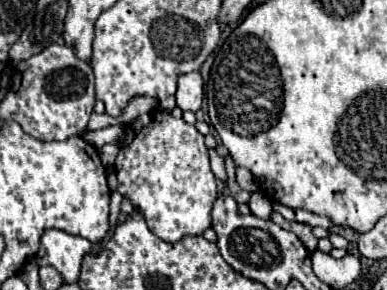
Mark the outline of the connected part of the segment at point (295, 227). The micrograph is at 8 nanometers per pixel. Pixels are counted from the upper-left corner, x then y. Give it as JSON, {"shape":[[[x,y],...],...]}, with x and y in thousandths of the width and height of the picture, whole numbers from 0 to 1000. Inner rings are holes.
{"shape":[[[705,731],[705,738],[700,738],[700,759],[705,759],[711,772],[721,772],[726,786],[752,793],[757,807],[767,807],[773,828],[788,841],[788,855],[793,855],[798,869],[814,869],[814,862],[819,862],[819,834],[824,834],[824,828],[819,828],[814,807],[804,800],[804,779],[773,772],[773,766],[747,766],[747,759],[736,759],[721,731]]]}

